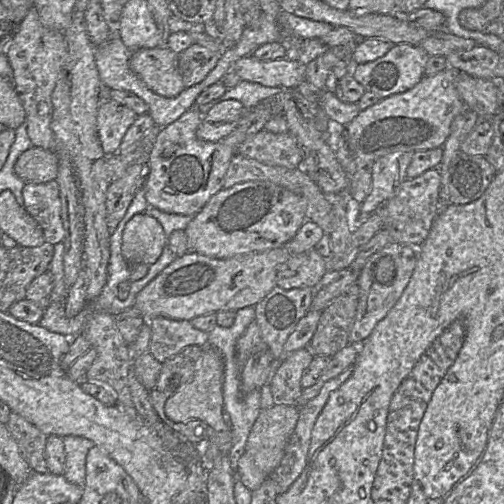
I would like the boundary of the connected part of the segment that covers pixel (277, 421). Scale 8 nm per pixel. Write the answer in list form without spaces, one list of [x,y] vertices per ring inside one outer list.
[[[274,404],[260,411],[251,428],[244,452],[239,458],[235,471],[236,478],[250,491],[256,490],[279,465],[297,423],[298,415],[298,407],[287,405]]]

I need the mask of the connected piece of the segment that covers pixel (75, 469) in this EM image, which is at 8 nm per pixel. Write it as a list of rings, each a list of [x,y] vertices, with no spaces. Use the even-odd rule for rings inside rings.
[[[80,436],[61,437],[64,443],[65,465],[63,476],[70,483],[83,485],[86,475],[86,456],[95,444]]]

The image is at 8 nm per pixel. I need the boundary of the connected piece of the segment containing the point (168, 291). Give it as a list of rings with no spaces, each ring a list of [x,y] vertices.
[[[306,219],[290,241],[274,249],[226,259],[187,252],[176,257],[137,294],[134,307],[145,321],[154,317],[191,321],[205,314],[254,307],[276,286],[277,266],[292,256],[314,249],[324,234],[321,227]]]

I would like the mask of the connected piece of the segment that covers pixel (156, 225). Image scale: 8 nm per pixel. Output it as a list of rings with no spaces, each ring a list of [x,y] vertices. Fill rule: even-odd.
[[[135,214],[122,234],[121,253],[128,265],[153,264],[167,245],[161,224],[152,216]]]

